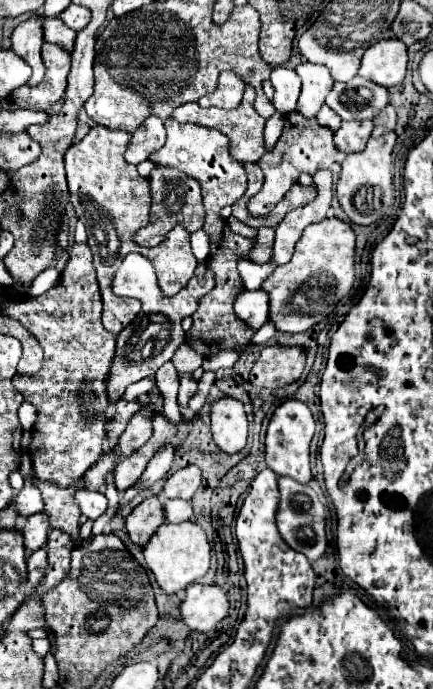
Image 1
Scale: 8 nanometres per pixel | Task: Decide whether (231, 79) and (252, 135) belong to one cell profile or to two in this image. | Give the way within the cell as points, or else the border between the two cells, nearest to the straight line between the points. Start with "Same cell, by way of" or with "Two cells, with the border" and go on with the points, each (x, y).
Two cells, with the border (198, 103), (202, 108), (216, 107), (226, 110), (234, 109), (235, 107), (239, 106), (242, 96), (244, 95), (245, 87), (247, 85)

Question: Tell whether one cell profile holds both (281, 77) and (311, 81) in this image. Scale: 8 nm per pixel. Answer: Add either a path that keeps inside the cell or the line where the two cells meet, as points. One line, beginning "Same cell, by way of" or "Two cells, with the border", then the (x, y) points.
Two cells, with the border (294, 69), (296, 71), (296, 74), (298, 74), (298, 76), (301, 78), (301, 92), (297, 101), (296, 111)

